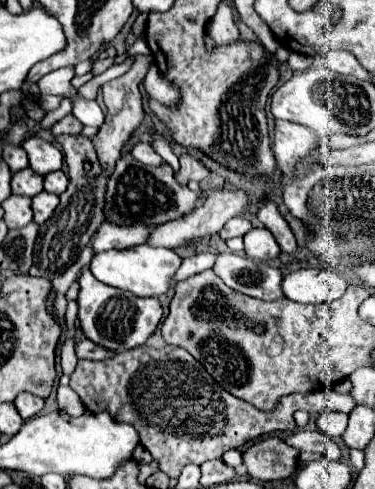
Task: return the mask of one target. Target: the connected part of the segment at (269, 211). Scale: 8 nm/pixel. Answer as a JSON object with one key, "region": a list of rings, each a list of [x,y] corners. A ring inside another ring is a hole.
{"region":[[[266,202],[260,210],[258,210],[258,220],[274,234],[274,238],[278,240],[282,252],[286,254],[296,254],[298,250],[298,244],[296,244],[296,238],[288,226],[288,222],[280,216],[278,208],[272,204],[272,202]]]}

